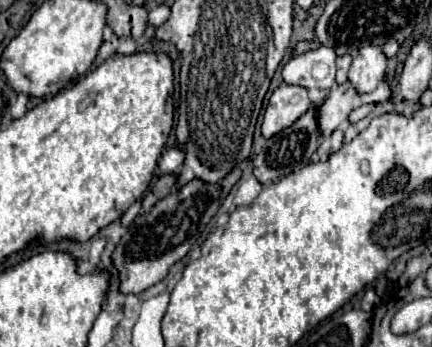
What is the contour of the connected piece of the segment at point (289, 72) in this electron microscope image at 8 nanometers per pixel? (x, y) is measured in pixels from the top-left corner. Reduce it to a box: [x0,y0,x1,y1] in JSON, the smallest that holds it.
[282,47,336,104]

